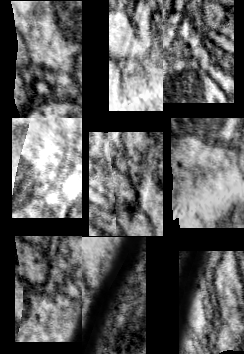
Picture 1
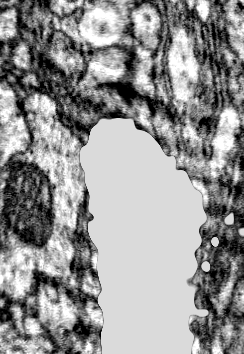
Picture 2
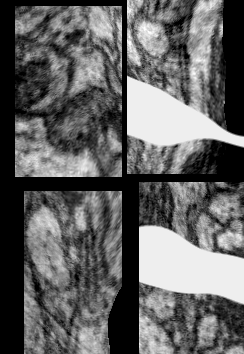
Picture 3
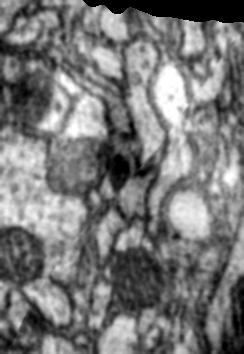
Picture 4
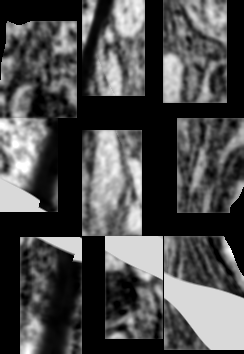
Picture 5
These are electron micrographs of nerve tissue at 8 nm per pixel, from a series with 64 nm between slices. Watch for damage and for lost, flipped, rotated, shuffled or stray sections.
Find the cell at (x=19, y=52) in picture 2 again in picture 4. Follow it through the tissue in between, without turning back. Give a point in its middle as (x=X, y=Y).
(x=12, y=69)

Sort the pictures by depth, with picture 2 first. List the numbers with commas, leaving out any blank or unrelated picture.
2, 5, 3, 4, 1

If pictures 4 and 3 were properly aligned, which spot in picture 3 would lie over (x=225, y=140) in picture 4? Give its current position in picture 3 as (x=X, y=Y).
(x=76, y=326)

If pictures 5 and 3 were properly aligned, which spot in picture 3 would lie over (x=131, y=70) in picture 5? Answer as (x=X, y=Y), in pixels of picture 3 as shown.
(x=54, y=322)

